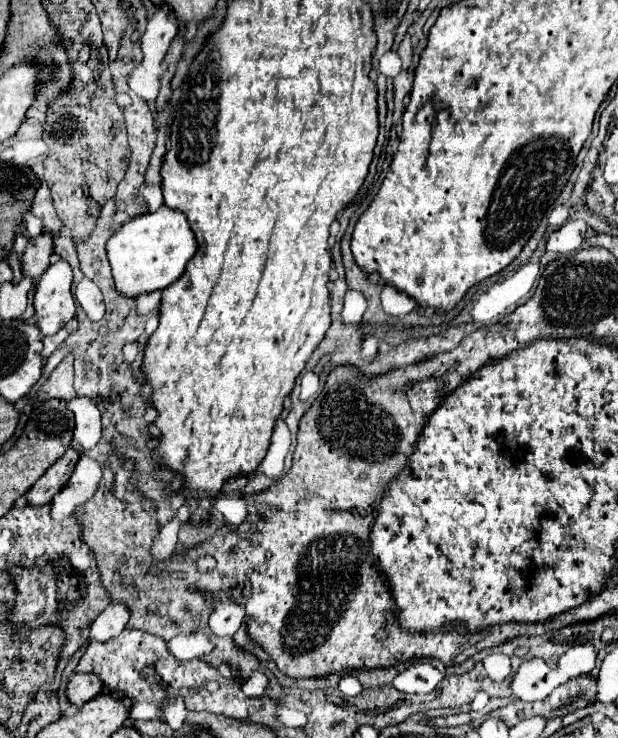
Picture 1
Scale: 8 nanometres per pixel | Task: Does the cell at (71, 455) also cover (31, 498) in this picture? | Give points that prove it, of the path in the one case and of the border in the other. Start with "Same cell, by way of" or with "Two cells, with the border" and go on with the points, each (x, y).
Same cell, by way of (55, 479)

